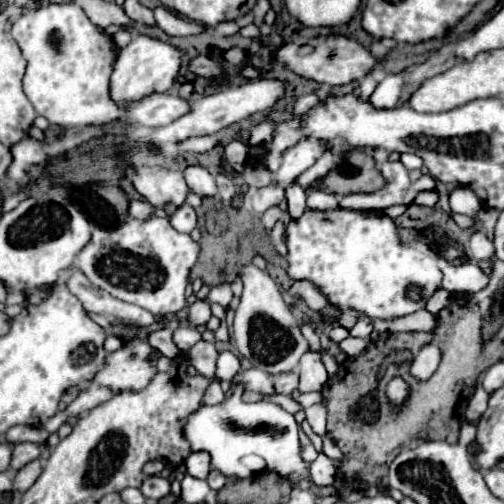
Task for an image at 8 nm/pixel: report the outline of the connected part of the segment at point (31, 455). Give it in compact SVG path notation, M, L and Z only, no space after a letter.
M16 443L14 451L12 451L12 463L10 467L14 471L20 471L24 465L28 465L30 461L40 457L40 449L36 443Z

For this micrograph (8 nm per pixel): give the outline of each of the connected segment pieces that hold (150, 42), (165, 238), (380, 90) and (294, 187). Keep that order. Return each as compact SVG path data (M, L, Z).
M150 35L134 37L116 57L116 67L110 77L110 91L116 103L132 103L150 93L166 93L182 67L182 51L166 41L160 41Z
M152 215L142 221L130 217L114 229L96 227L88 245L76 255L74 265L112 297L134 303L152 315L166 315L186 307L186 281L198 253L200 245L188 233L176 231L168 217Z
M404 73L384 77L370 97L372 103L376 103L376 107L394 107L400 99L400 93L402 93L402 87L404 87L402 79L404 79Z
M290 183L286 187L286 203L288 203L288 213L292 219L300 217L306 209L306 191L300 183Z

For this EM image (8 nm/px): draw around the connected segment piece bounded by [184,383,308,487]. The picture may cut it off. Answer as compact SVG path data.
M238 383L234 393L220 405L202 405L196 415L188 417L184 435L192 445L192 451L206 451L212 457L212 467L226 477L244 479L264 471L276 471L282 477L294 481L298 487L306 479L306 463L300 459L298 423L294 415L284 411L276 403L244 403L244 385Z

